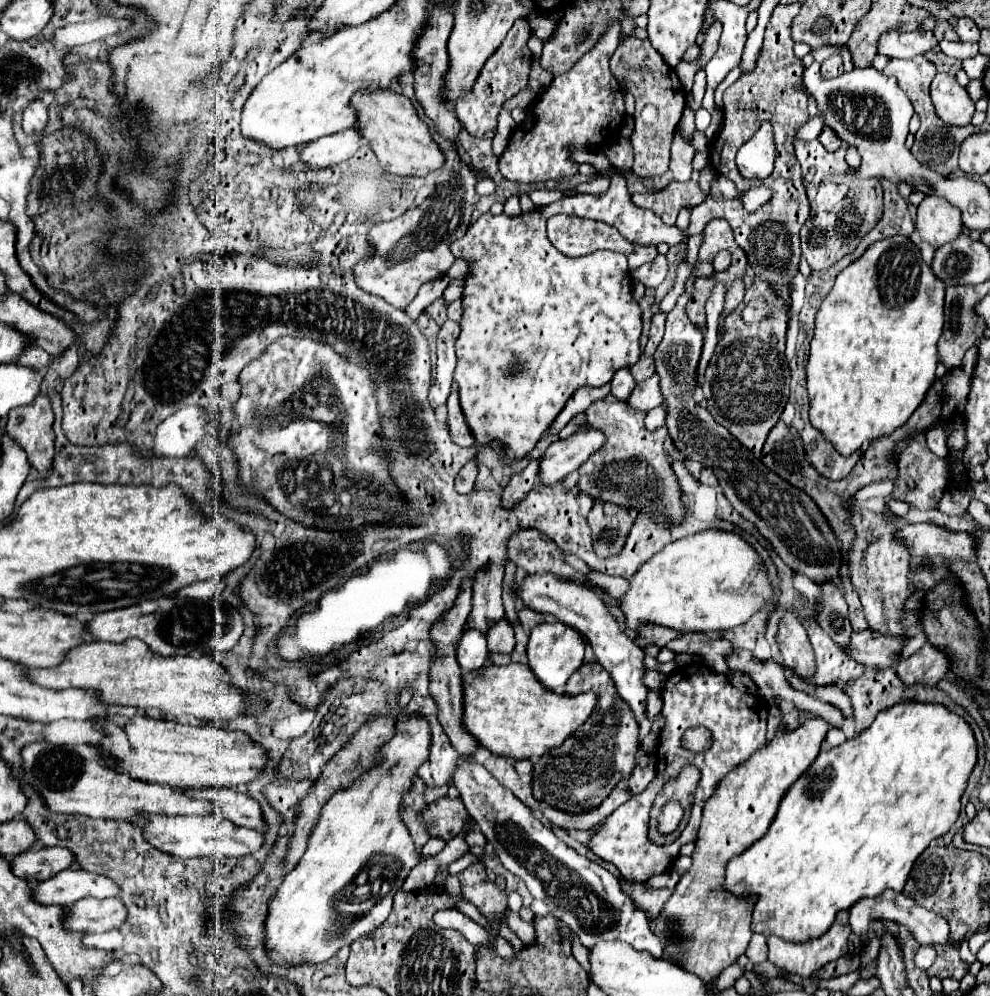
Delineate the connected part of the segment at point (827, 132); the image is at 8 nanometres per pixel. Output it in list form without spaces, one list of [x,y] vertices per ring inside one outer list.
[[[828,127],[822,129],[822,133],[820,133],[818,139],[820,139],[820,143],[822,143],[824,147],[828,147],[828,151],[836,151],[836,149],[840,149],[840,145],[842,145],[842,141],[838,141],[836,133],[834,133],[832,129],[828,129]]]

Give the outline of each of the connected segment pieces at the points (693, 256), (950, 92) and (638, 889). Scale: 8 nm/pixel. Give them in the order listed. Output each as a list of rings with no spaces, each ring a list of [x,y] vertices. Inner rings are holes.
[[[702,233],[692,235],[688,239],[688,243],[687,243],[688,255],[687,255],[686,262],[690,266],[693,266],[698,260],[698,251],[700,249],[701,244],[702,244],[702,240],[703,240]]]
[[[936,73],[930,85],[930,97],[938,117],[944,123],[956,127],[964,127],[970,123],[974,115],[974,103],[970,101],[966,89],[958,85],[956,77],[948,73]]]
[[[622,881],[622,887],[624,891],[634,899],[634,903],[646,911],[646,915],[650,919],[658,917],[660,915],[660,907],[668,901],[668,897],[672,895],[672,889],[658,889],[658,891],[644,891],[644,885],[642,883],[628,883],[628,881]]]

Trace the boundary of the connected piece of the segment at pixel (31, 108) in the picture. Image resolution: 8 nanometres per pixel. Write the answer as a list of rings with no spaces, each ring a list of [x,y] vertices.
[[[42,99],[32,101],[26,109],[24,109],[24,117],[22,117],[22,129],[26,135],[32,133],[42,133],[44,127],[48,123],[48,113],[46,113],[46,105],[42,103]]]

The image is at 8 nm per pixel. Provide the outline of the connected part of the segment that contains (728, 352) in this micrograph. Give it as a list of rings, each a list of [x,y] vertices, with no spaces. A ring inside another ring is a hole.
[[[762,278],[754,279],[754,285],[746,291],[743,302],[730,311],[722,321],[722,337],[706,367],[702,389],[708,401],[708,411],[716,423],[724,425],[746,449],[760,453],[770,429],[778,423],[790,395],[790,369],[784,357],[786,349],[786,313],[784,301],[772,291]],[[763,297],[769,304],[772,317],[764,323],[746,325],[740,319],[740,311],[746,303]]]

